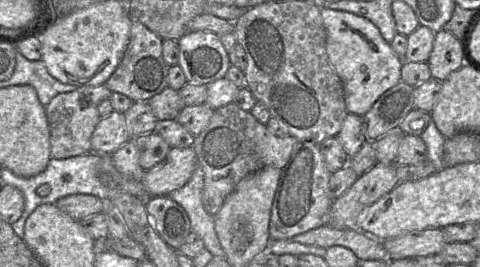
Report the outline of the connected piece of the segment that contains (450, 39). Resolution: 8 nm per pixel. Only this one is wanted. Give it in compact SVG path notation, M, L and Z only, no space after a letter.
M444 29L436 32L427 64L433 79L439 82L446 80L450 73L464 65L460 39Z

